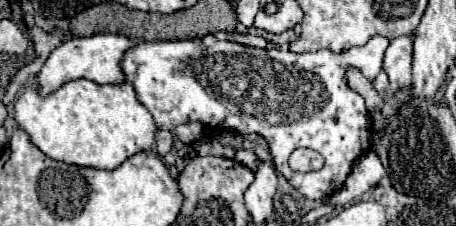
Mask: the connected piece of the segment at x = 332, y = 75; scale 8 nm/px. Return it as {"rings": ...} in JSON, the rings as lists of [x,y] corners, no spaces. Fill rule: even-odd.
{"rings":[[[207,35],[203,39],[193,41],[159,41],[147,43],[141,41],[133,49],[129,49],[123,57],[123,73],[129,83],[133,83],[139,101],[149,109],[159,129],[175,129],[179,123],[201,121],[209,129],[213,127],[229,127],[243,133],[259,133],[267,139],[276,171],[279,171],[303,197],[317,201],[325,199],[331,193],[339,191],[351,173],[353,161],[365,153],[371,137],[369,117],[365,109],[365,101],[361,95],[351,91],[343,81],[343,73],[347,65],[357,68],[364,76],[372,80],[381,71],[383,53],[389,41],[385,37],[371,37],[363,47],[351,47],[343,53],[331,51],[315,51],[315,53],[291,53],[289,49],[255,49],[245,47],[231,41],[219,41],[215,35]],[[309,147],[319,151],[325,157],[325,167],[321,171],[297,173],[290,168],[289,155],[299,149]]]}

